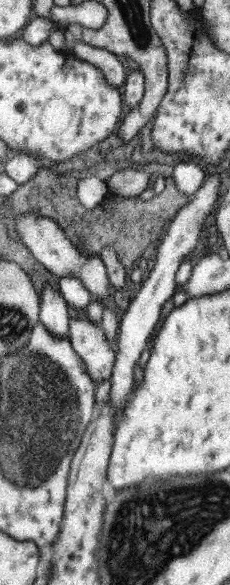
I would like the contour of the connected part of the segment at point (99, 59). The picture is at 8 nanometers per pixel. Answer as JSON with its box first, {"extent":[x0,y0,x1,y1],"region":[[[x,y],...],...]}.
{"extent":[72,42,125,89],"region":[[[77,42],[77,44],[73,44],[72,54],[85,62],[89,62],[89,64],[93,64],[97,70],[101,70],[113,88],[120,89],[121,84],[125,82],[125,68],[117,59],[116,53]]]}

